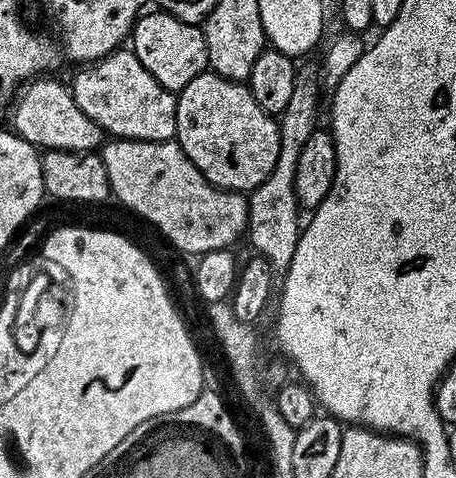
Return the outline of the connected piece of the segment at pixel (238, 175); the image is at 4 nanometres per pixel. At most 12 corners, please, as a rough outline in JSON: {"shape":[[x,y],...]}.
{"shape":[[207,69],[176,92],[175,141],[208,183],[271,177],[281,128]]}

